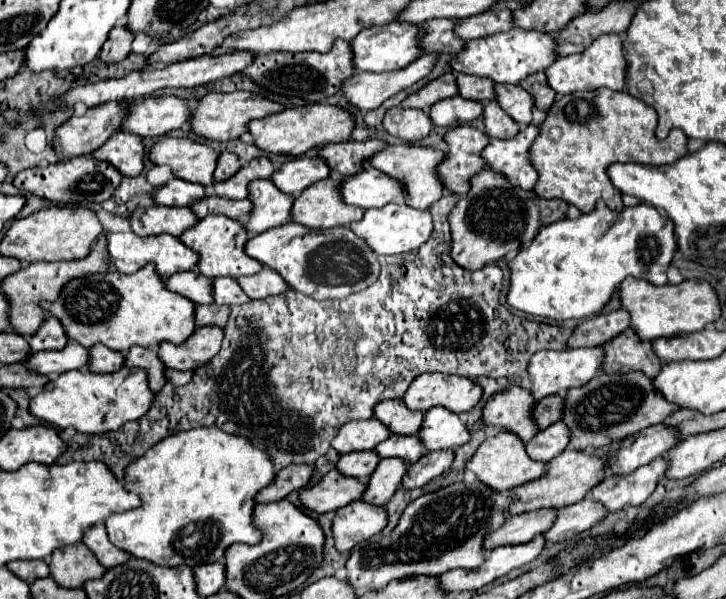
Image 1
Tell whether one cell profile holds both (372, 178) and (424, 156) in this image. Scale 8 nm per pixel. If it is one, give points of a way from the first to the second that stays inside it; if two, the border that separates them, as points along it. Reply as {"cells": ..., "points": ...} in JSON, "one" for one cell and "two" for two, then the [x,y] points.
{"cells":"two","points":[[368,165],[374,166],[378,171],[386,175],[391,175],[404,185],[405,204]]}

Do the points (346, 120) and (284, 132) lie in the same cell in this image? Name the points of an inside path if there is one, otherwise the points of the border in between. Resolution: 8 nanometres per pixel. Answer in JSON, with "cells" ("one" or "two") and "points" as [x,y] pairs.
{"cells":"one","points":[[340,126]]}

